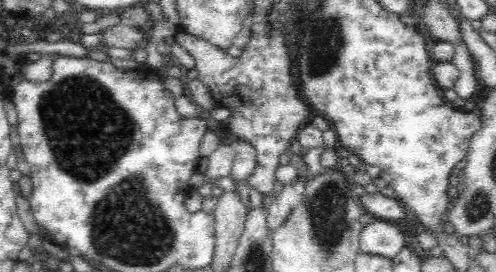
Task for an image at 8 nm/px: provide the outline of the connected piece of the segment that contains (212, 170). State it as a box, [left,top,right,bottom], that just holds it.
[196,143,234,197]

